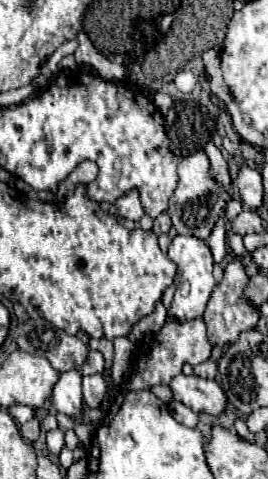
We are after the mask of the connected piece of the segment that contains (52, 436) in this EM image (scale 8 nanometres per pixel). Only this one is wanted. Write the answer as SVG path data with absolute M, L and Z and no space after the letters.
M53 429L53 431L49 431L47 433L47 449L51 451L51 455L55 455L55 457L59 457L59 453L61 453L61 449L65 447L65 439L63 439L63 431L61 429Z

